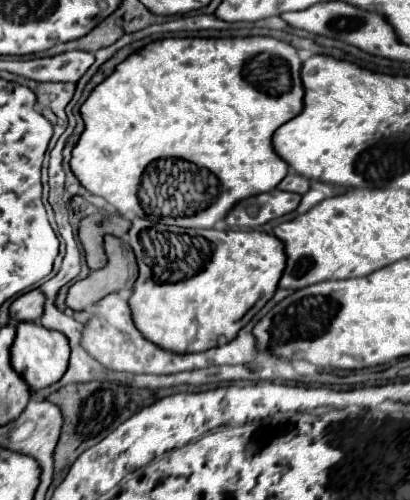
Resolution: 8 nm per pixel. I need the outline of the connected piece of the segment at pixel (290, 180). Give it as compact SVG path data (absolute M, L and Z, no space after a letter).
M287 174L287 176L279 182L279 186L277 186L277 188L287 190L287 192L305 194L305 192L309 190L309 180L307 180L307 178L303 178L303 176L299 176L299 174Z

